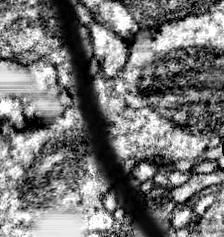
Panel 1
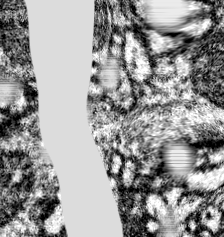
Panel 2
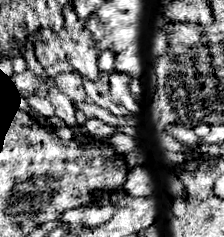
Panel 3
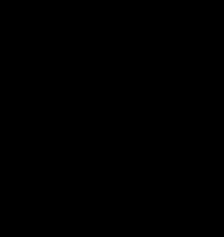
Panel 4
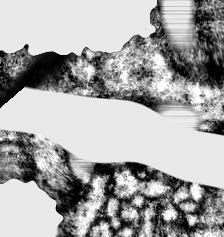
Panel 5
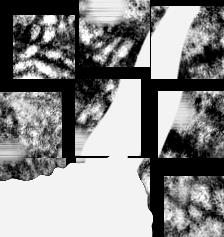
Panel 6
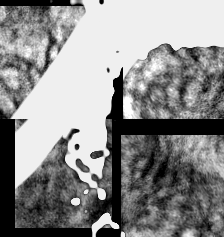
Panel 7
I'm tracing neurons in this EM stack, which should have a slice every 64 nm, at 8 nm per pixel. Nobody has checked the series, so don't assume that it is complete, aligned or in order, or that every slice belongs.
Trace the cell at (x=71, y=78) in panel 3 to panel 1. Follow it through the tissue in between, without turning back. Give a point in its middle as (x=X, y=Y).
(x=43, y=75)

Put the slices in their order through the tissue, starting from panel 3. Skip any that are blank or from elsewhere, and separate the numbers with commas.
3, 7, 6, 5, 2, 1

